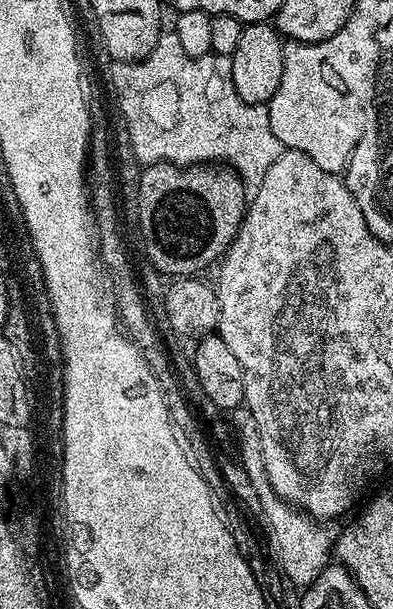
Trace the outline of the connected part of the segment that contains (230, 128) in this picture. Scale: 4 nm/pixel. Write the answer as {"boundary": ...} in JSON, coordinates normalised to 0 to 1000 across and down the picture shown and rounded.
{"boundary":[[[440,49],[415,51],[397,69],[387,89],[346,103],[288,100],[277,107],[280,138],[290,143],[290,158],[300,163],[300,177],[321,195],[321,213],[338,250],[364,271],[420,266],[455,273],[519,269],[527,266],[573,266],[616,291],[618,302],[654,305],[682,286],[682,273],[702,266],[720,250],[712,227],[692,220],[682,194],[682,176],[672,171],[634,171],[601,154],[590,135],[590,102],[580,92],[529,90],[489,95],[468,89],[458,62]]]}

